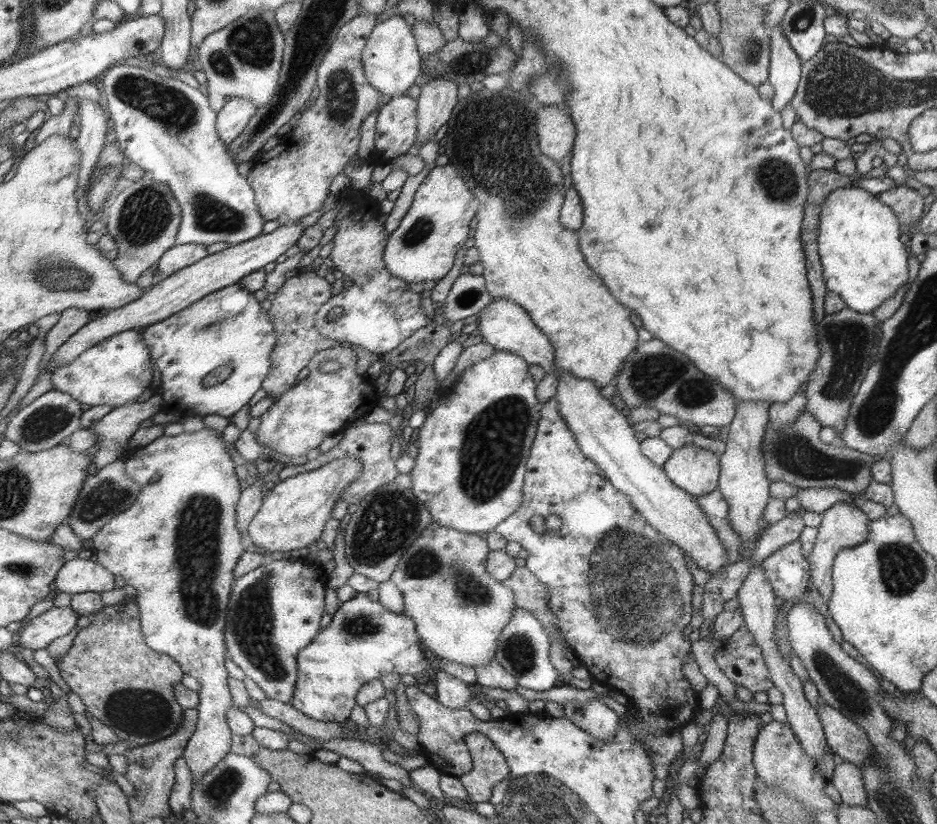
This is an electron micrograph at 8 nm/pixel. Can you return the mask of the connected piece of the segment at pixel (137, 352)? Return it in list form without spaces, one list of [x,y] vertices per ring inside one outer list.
[[[137,326],[87,350],[80,358],[67,362],[65,366],[59,366],[54,372],[53,381],[55,389],[73,394],[84,404],[91,406],[110,405],[114,408],[134,403],[134,400],[144,394],[148,388],[152,388],[154,378],[154,365],[150,360],[150,353],[144,340],[140,338],[140,328]]]

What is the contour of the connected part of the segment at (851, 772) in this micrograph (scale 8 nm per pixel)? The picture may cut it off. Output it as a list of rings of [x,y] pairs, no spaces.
[[[844,761],[840,766],[836,766],[831,783],[846,806],[867,806],[868,793],[857,765]]]

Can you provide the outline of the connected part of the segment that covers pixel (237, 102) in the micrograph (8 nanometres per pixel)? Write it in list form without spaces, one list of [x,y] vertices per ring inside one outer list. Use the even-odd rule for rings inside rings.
[[[232,98],[217,112],[217,131],[228,146],[246,128],[257,111],[257,104],[246,98]]]

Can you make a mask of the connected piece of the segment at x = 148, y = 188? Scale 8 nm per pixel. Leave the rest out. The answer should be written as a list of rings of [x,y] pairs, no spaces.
[[[149,174],[132,182],[114,198],[104,217],[108,223],[107,232],[114,235],[120,247],[115,263],[130,284],[135,284],[150,266],[160,260],[160,256],[177,244],[182,222],[181,205],[176,196],[166,183],[154,181]]]

